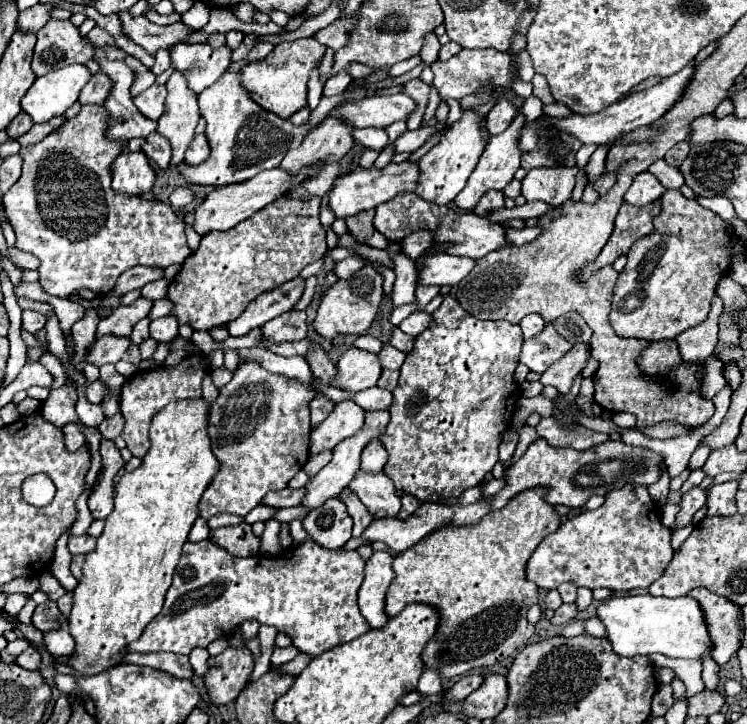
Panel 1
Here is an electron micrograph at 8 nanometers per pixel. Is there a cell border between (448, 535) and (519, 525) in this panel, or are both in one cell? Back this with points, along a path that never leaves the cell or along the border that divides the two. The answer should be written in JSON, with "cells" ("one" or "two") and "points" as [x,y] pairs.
{"cells":"one","points":[[483,530]]}

